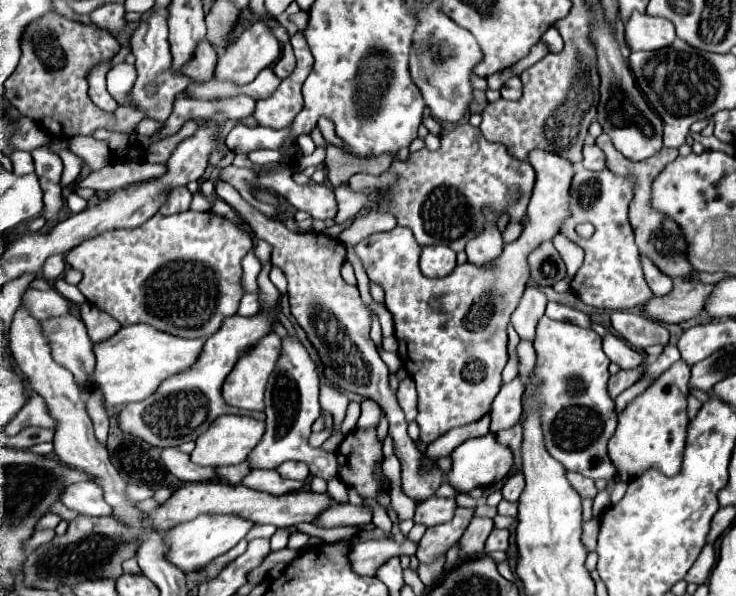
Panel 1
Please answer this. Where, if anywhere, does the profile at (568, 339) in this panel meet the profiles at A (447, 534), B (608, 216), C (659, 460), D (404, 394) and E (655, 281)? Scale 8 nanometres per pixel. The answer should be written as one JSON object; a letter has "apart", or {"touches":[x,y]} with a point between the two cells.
{"A":"apart","B":"apart","C":{"touches":[607,450]},"D":"apart","E":"apart"}

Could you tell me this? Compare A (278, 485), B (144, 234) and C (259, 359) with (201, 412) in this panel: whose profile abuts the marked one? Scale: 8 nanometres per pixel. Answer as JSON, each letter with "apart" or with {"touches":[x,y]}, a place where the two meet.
{"A":"apart","B":{"touches":[221,324]},"C":{"touches":[232,369]}}

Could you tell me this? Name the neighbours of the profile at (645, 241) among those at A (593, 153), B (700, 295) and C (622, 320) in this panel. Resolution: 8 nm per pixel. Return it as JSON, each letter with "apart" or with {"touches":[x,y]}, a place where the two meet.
{"A":{"touches":[603,153]},"B":{"touches":[682,278]},"C":"apart"}

